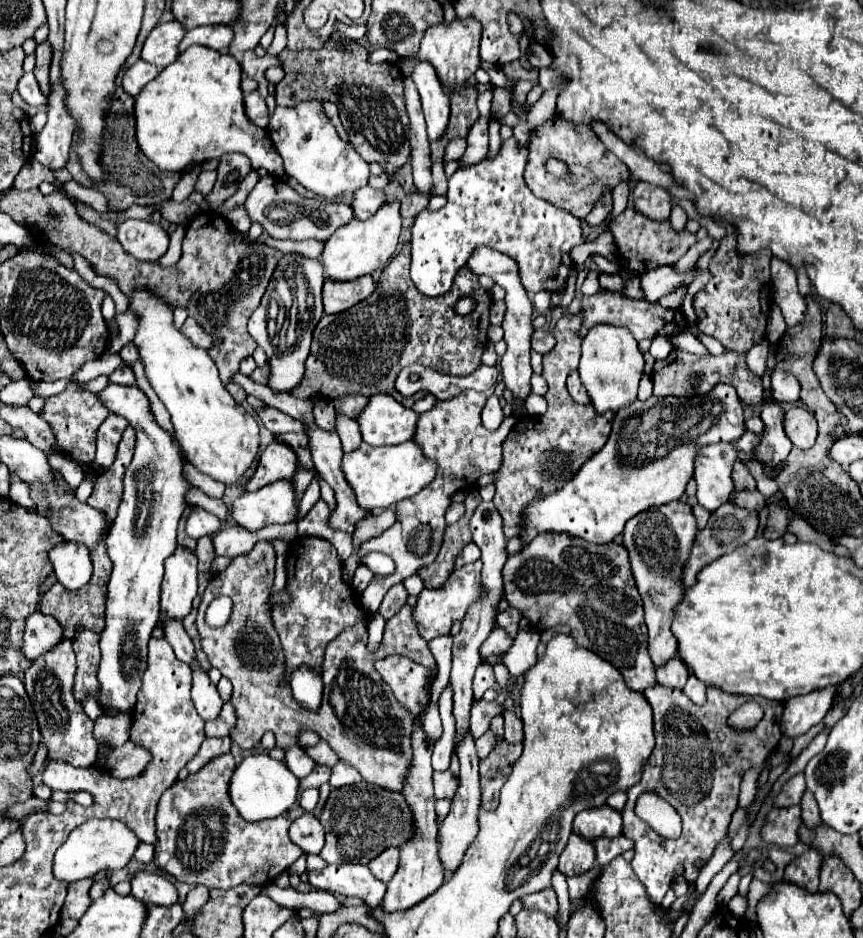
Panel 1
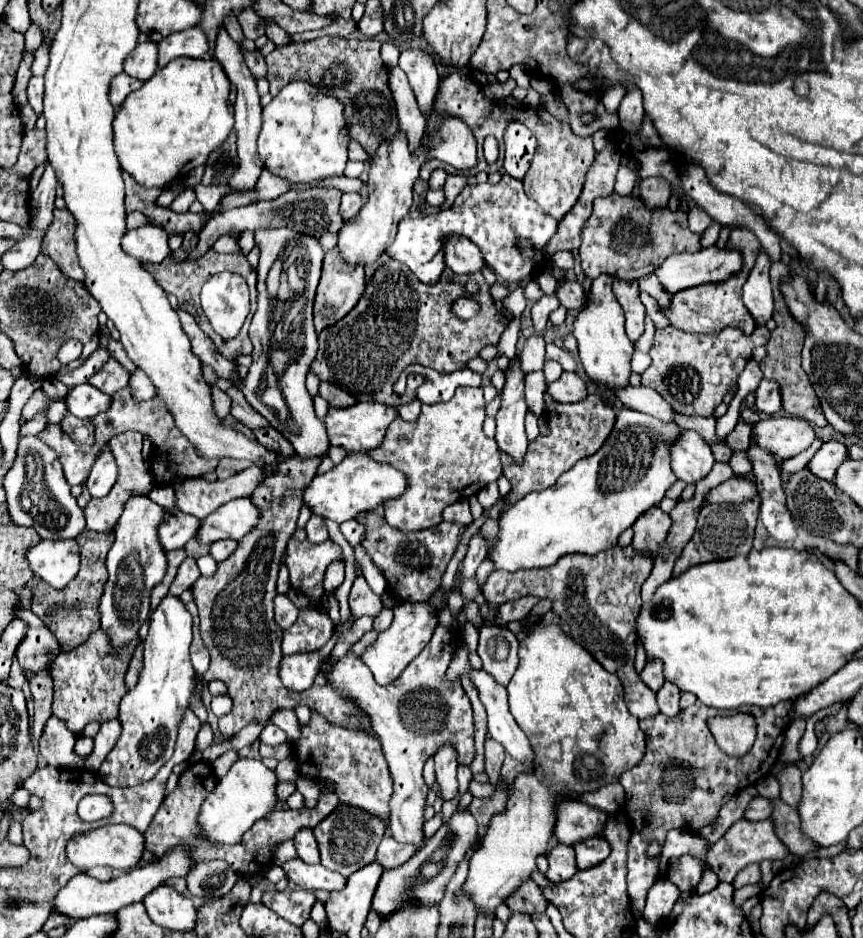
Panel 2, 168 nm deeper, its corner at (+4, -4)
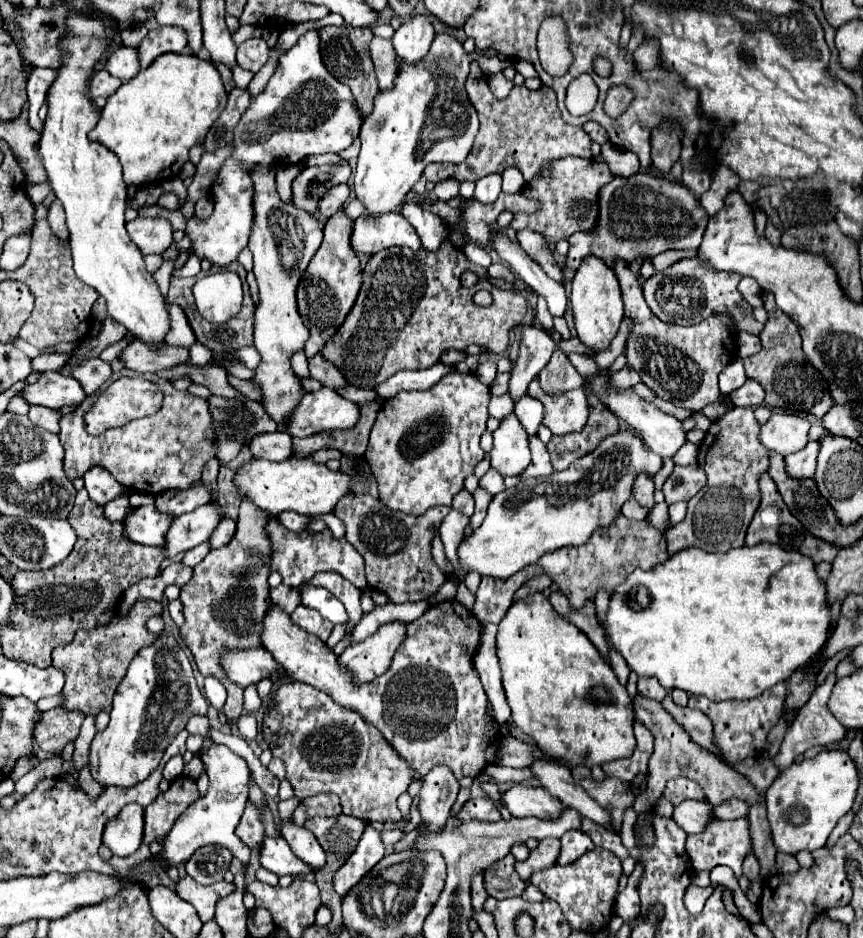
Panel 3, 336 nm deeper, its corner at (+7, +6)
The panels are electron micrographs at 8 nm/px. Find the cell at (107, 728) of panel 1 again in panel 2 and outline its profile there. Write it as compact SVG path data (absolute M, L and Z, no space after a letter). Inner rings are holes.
M84 736L77 740L75 744L75 752L85 758L92 753L93 747L93 738Z

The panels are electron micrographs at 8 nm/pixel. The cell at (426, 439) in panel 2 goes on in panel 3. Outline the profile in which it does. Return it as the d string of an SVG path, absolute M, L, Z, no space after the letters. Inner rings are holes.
M447 374L435 388L425 392L399 392L395 398L385 400L377 412L377 420L371 430L369 446L365 460L373 470L373 476L379 486L379 500L391 508L405 514L425 514L433 506L449 506L453 496L463 488L463 480L473 474L475 466L485 458L479 438L485 432L487 406L489 406L489 388L481 384L475 374Z

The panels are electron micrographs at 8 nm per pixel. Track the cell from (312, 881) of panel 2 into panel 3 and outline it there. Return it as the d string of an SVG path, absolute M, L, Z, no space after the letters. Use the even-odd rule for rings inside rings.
M265 838L263 852L259 852L261 866L275 872L277 876L307 876L313 874L313 868L297 858L289 844L283 838Z

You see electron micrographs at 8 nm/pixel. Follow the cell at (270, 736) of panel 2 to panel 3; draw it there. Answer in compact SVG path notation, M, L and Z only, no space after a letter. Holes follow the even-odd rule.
M252 715L241 716L237 721L237 727L245 739L254 740L259 734L256 718Z

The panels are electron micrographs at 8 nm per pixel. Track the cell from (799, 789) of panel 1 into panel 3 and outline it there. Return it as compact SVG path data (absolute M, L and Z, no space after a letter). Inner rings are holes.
M731 798L731 800L725 800L723 804L715 806L713 816L717 816L719 820L735 820L735 818L745 818L747 810L749 810L747 802L739 800L739 798Z

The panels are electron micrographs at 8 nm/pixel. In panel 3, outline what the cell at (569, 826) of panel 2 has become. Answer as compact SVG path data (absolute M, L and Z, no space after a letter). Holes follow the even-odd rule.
M515 784L503 792L503 804L515 818L535 816L543 820L557 820L567 810L567 806L559 798L551 796L543 786L535 788Z

